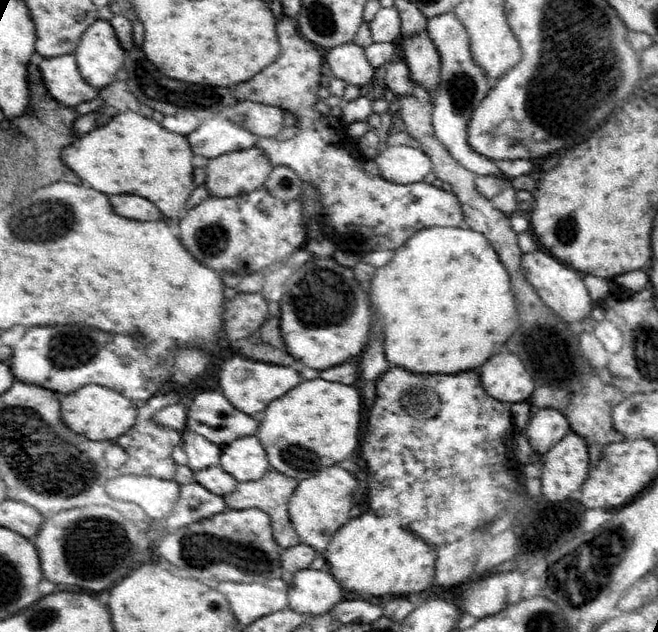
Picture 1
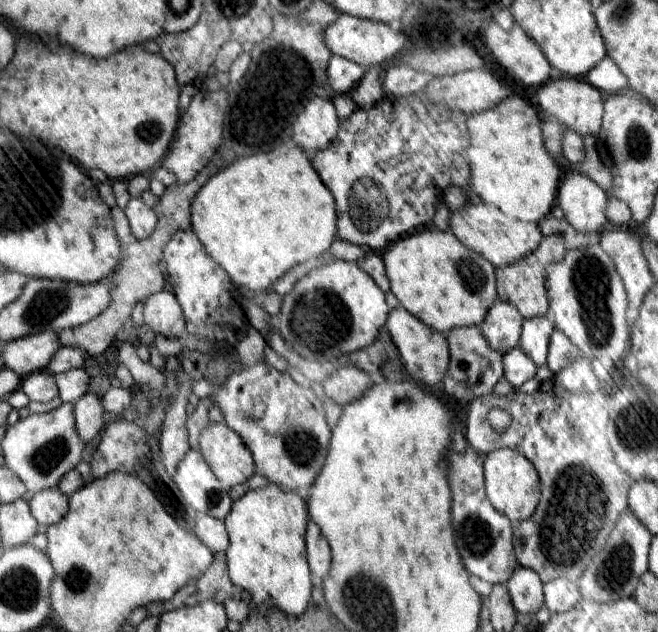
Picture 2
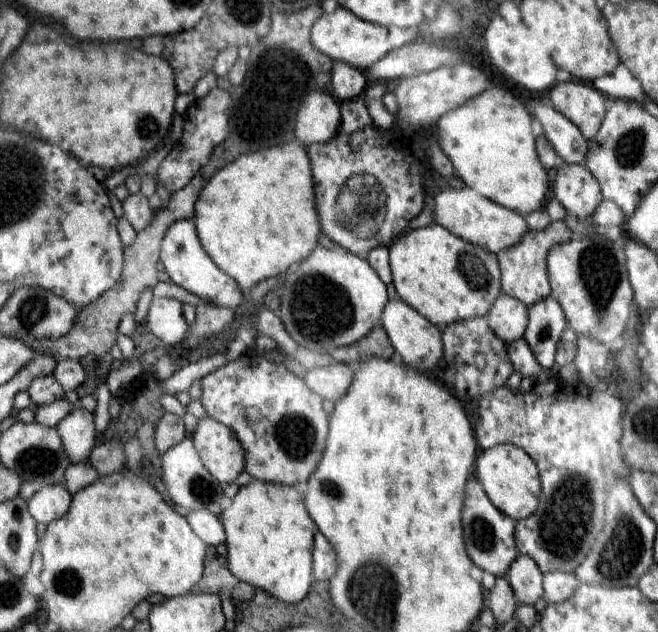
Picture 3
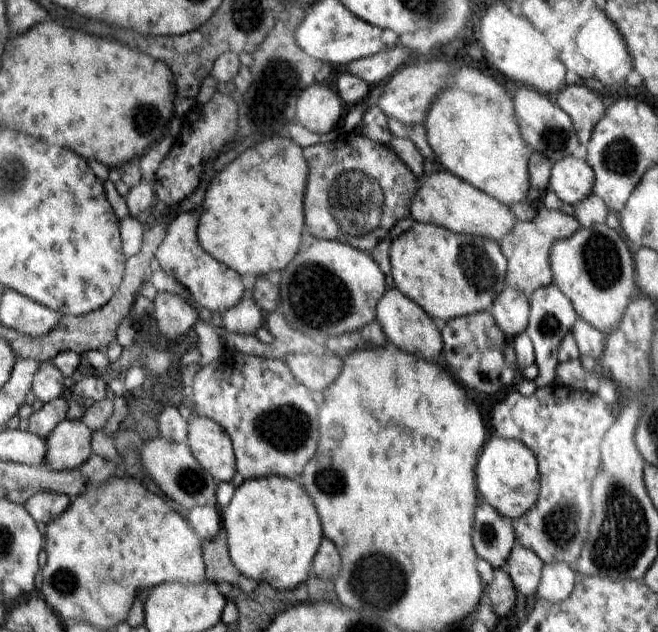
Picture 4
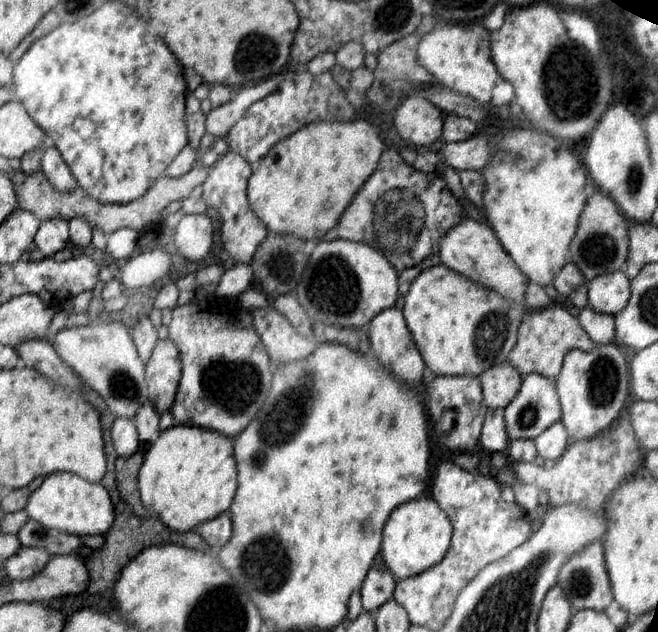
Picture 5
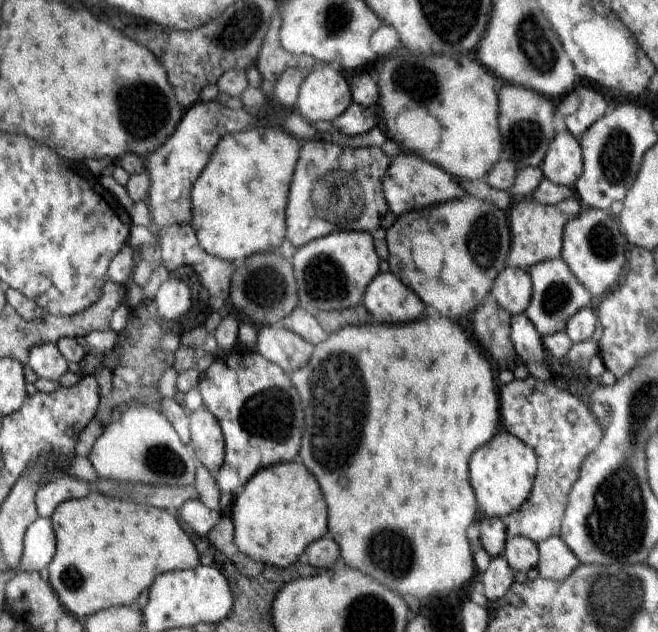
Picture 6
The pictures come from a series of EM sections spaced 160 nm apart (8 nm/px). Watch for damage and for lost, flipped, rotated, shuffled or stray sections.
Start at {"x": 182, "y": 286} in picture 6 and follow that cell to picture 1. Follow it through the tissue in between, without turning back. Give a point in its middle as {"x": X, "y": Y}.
{"x": 398, "y": 165}

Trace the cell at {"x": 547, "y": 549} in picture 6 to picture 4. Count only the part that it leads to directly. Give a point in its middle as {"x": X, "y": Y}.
{"x": 558, "y": 583}

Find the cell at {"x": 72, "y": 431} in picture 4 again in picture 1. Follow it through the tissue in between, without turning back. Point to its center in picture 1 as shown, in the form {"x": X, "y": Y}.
{"x": 347, "y": 62}

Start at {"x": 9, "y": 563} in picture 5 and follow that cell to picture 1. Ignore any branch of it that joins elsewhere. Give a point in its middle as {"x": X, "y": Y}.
{"x": 60, "y": 11}

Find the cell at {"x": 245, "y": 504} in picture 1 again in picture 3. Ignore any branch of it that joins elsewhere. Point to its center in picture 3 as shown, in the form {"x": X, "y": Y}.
{"x": 525, "y": 275}

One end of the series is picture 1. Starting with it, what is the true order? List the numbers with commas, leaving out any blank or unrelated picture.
1, 2, 3, 4, 5, 6

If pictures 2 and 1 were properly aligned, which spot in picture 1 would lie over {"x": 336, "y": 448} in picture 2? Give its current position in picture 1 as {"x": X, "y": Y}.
{"x": 206, "y": 267}

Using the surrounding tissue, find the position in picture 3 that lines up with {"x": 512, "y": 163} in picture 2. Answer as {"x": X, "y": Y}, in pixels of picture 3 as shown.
{"x": 512, "y": 163}

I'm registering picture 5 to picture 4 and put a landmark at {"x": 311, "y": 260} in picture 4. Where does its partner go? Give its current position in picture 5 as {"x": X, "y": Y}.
{"x": 338, "y": 258}

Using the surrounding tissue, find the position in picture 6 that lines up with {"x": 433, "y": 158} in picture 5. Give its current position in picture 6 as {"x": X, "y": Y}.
{"x": 350, "y": 128}

